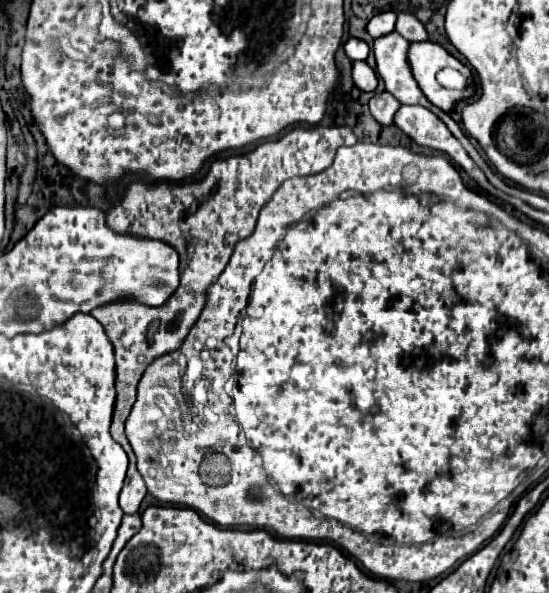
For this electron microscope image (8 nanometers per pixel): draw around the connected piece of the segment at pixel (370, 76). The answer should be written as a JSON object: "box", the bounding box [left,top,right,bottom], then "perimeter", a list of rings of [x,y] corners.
{"box":[352,62,378,92],"perimeter":[[[354,62],[352,78],[354,78],[354,84],[362,92],[374,92],[376,86],[378,86],[378,76],[376,76],[376,72],[366,62]]]}

